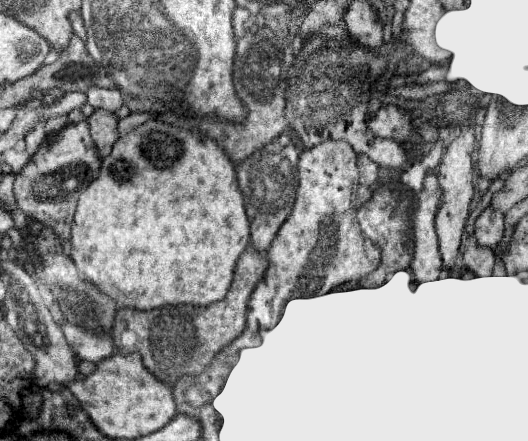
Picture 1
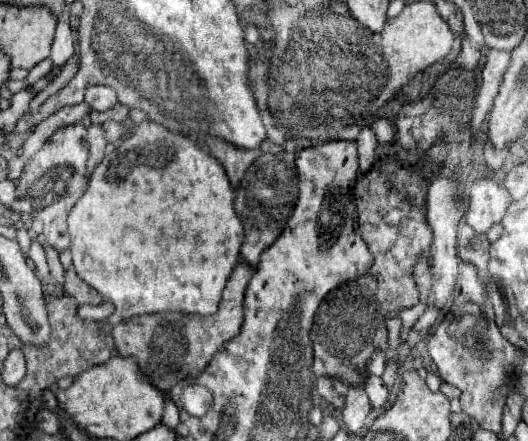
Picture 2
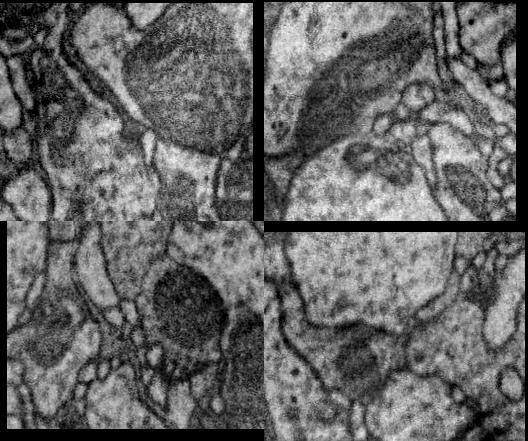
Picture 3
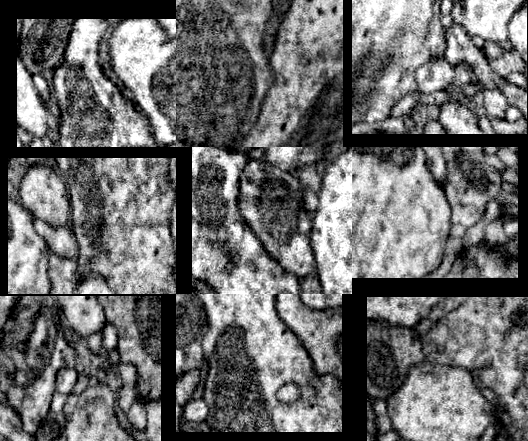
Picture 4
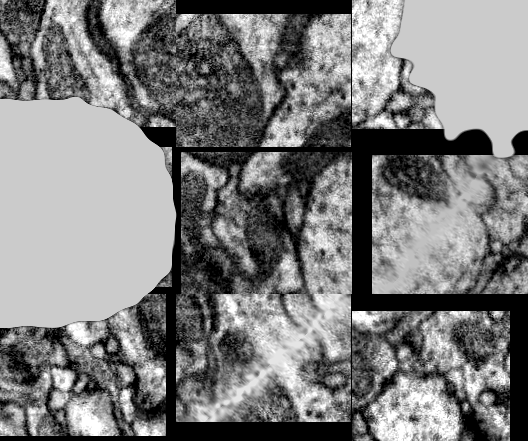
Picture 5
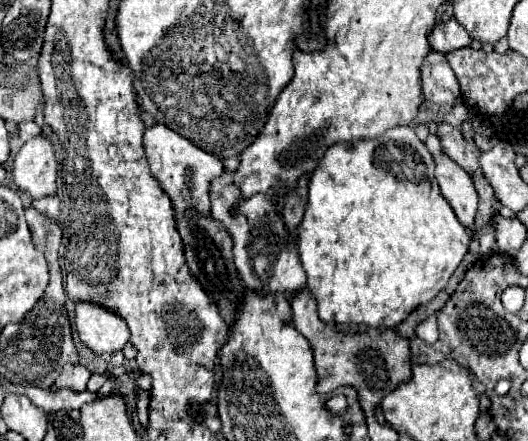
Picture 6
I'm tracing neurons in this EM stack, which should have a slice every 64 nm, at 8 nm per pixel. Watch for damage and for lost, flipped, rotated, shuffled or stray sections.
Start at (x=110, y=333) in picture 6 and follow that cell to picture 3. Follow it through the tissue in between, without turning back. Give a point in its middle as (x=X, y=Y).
(x=91, y=266)

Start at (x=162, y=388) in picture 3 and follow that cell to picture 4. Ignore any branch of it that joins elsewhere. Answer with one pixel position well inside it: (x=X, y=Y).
(x=137, y=415)

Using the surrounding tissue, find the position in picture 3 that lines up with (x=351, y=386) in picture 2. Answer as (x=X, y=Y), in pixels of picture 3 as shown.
(x=182, y=373)

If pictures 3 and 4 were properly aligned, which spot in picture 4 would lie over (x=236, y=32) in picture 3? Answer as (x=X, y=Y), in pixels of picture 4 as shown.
(x=238, y=28)

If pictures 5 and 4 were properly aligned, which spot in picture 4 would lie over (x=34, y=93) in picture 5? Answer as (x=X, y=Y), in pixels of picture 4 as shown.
(x=55, y=126)

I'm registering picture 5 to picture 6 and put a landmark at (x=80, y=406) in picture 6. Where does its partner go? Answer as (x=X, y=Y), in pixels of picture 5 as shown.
(x=64, y=407)

